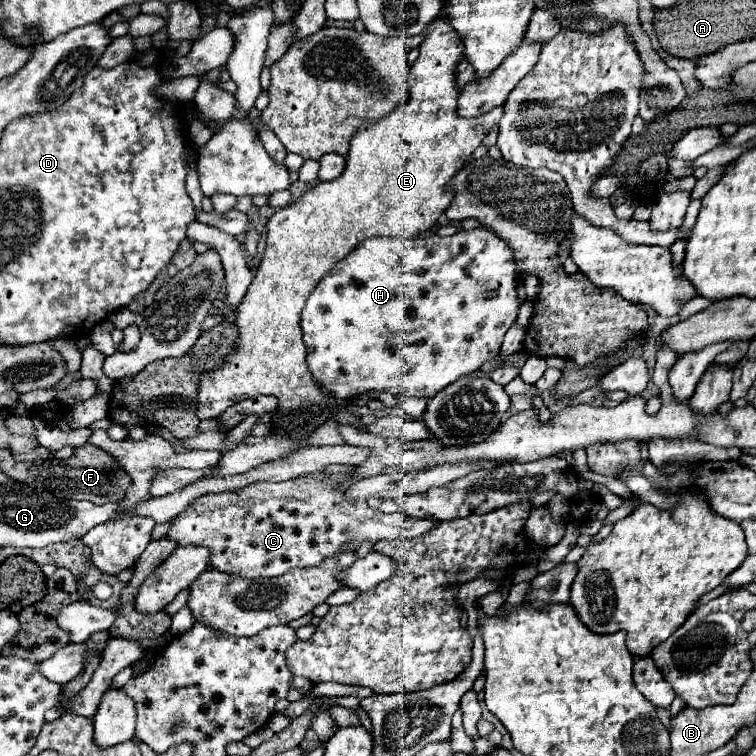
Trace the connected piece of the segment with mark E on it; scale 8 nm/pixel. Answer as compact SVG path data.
M438 16L426 32L420 44L420 56L410 68L406 78L408 100L386 114L380 120L364 120L362 128L350 140L350 152L346 156L344 172L330 180L318 182L312 190L308 190L296 204L288 208L280 208L268 222L268 238L262 262L256 270L256 276L238 304L236 324L240 330L238 348L234 354L226 358L226 364L220 370L206 372L200 378L200 392L198 392L198 416L200 418L214 418L220 416L228 406L234 402L270 394L280 400L278 414L272 420L276 436L290 436L298 438L300 444L308 440L312 430L330 418L328 410L328 396L320 392L310 370L306 368L306 346L302 344L302 328L300 328L300 312L304 302L320 282L324 274L334 268L338 260L344 260L362 240L370 236L396 236L396 238L416 238L418 234L426 232L434 226L438 216L450 206L454 192L448 188L450 180L462 170L466 158L480 146L488 130L500 122L504 114L502 106L490 110L480 118L462 118L458 116L458 96L460 88L456 84L458 62L462 60L462 42L454 28L450 28L450 20L446 16Z

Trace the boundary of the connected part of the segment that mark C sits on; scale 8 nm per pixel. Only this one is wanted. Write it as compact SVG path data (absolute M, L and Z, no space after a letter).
M294 478L286 482L258 482L244 490L236 492L220 492L198 498L190 508L176 516L172 528L168 530L168 538L178 544L202 544L212 550L210 566L220 572L236 574L236 576L280 576L294 568L320 564L326 556L336 554L344 544L350 544L356 550L364 540L394 540L394 538L416 538L434 528L432 520L410 518L404 512L384 514L380 510L372 510L366 504L346 504L344 494L338 488L330 488L324 480L316 478Z

